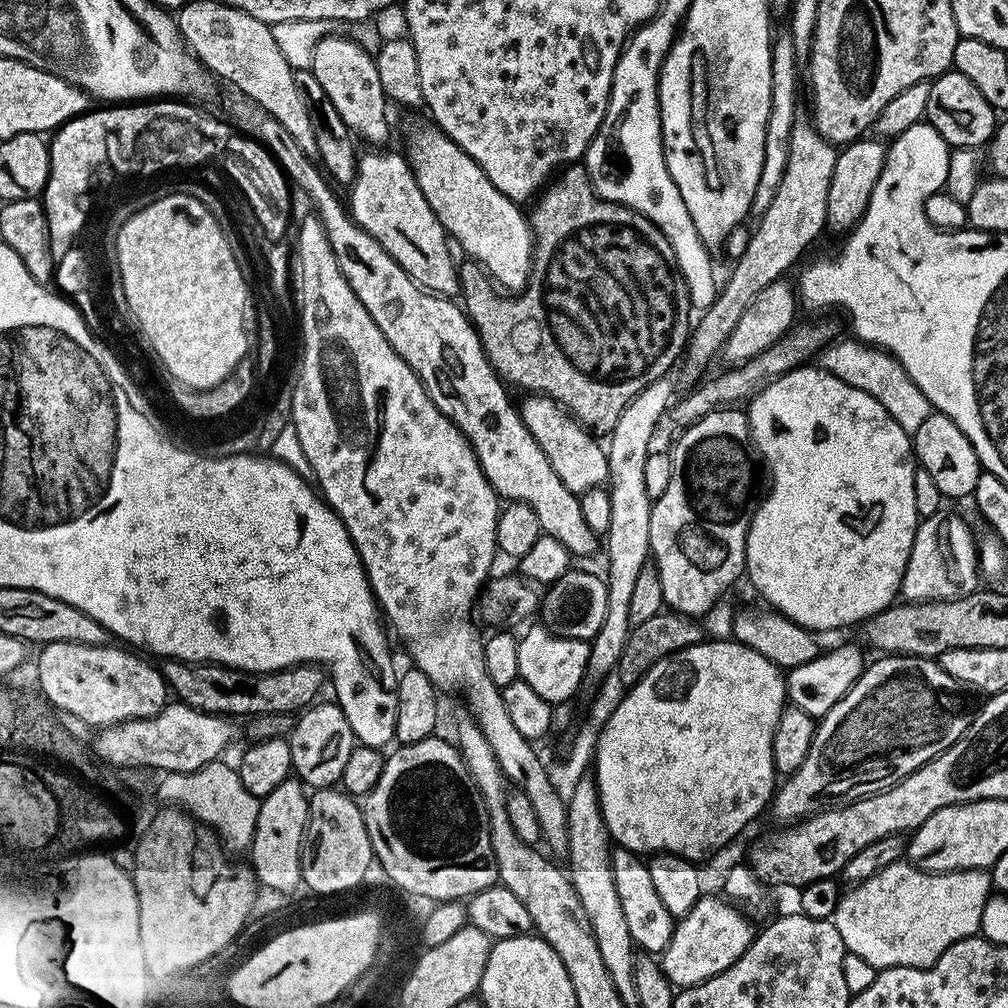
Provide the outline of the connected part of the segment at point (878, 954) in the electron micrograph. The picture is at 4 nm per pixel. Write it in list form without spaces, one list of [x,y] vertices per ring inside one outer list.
[[[897,862],[874,874],[874,878],[849,887],[840,897],[834,919],[845,949],[858,954],[858,958],[866,958],[877,970],[894,966],[930,968],[951,944],[980,932],[982,910],[992,891],[991,875],[982,868],[965,872],[924,872],[907,862]]]

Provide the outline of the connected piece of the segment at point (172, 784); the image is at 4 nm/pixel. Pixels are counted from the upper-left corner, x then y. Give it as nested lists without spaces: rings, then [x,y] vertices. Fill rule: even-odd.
[[[209,759],[208,763],[189,772],[170,772],[163,777],[162,786],[172,798],[183,798],[195,806],[200,812],[215,818],[221,825],[233,828],[236,832],[255,833],[264,797],[250,790],[250,782],[246,782],[243,771],[224,760]]]

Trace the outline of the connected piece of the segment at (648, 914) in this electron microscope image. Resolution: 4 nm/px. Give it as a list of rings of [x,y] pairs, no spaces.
[[[617,847],[613,851],[614,890],[618,890],[618,902],[622,904],[626,930],[630,930],[633,945],[644,954],[663,954],[672,937],[674,918],[666,906],[662,906],[662,898],[658,898],[658,890],[654,890],[654,882],[650,882],[649,865],[640,860],[643,859],[637,853],[626,848]]]

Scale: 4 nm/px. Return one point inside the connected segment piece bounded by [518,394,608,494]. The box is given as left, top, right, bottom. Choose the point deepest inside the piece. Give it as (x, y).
(574, 454)

